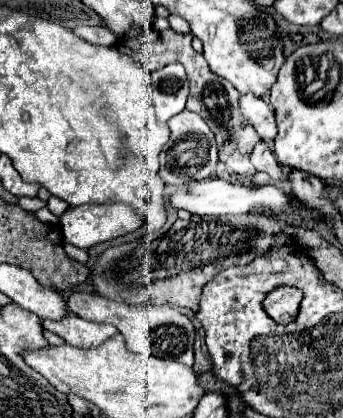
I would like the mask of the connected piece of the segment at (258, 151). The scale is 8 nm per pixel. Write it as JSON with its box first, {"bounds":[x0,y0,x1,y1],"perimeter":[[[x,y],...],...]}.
{"bounds":[251,140,287,182],"perimeter":[[[259,140],[259,144],[255,146],[255,150],[251,152],[251,164],[259,170],[259,172],[267,172],[273,180],[281,180],[281,182],[287,182],[287,176],[281,174],[281,166],[273,154],[273,150],[263,142]]]}

